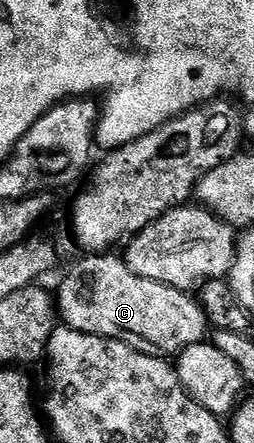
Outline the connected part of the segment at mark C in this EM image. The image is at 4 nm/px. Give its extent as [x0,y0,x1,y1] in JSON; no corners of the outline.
[55,255,207,358]

